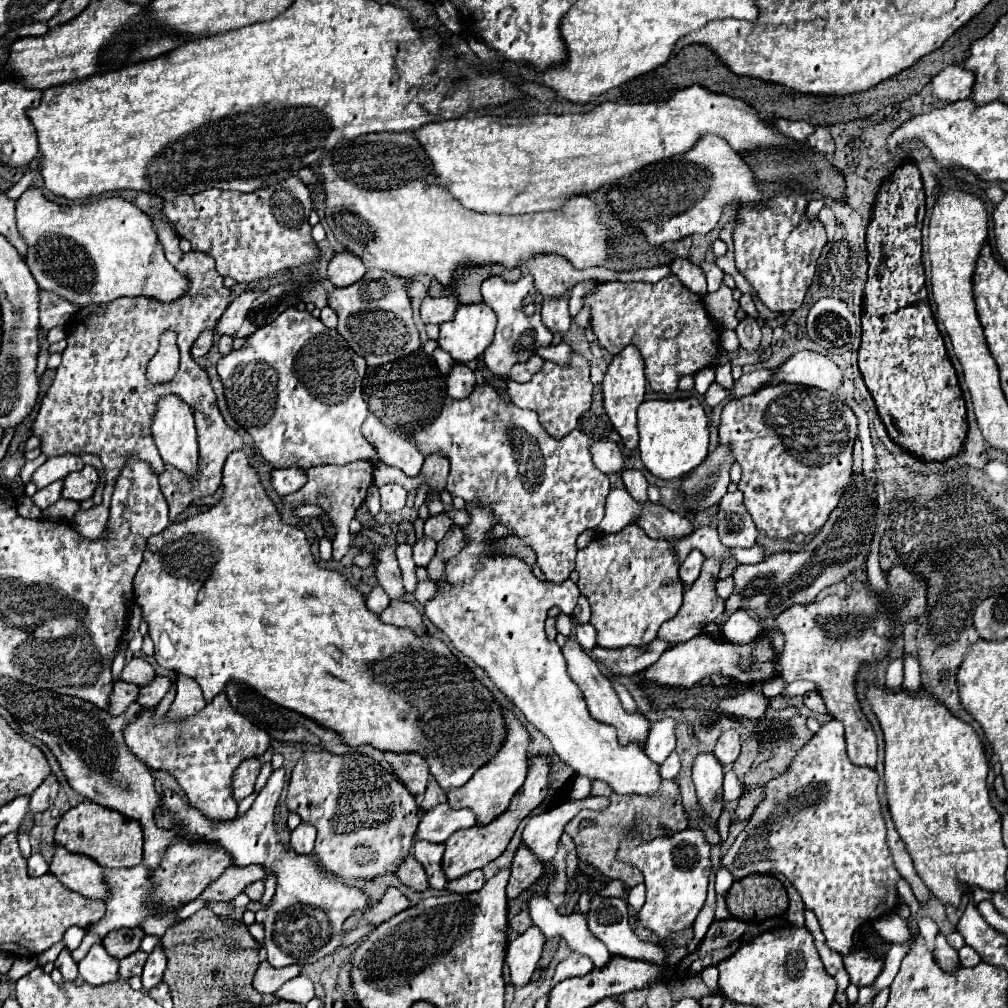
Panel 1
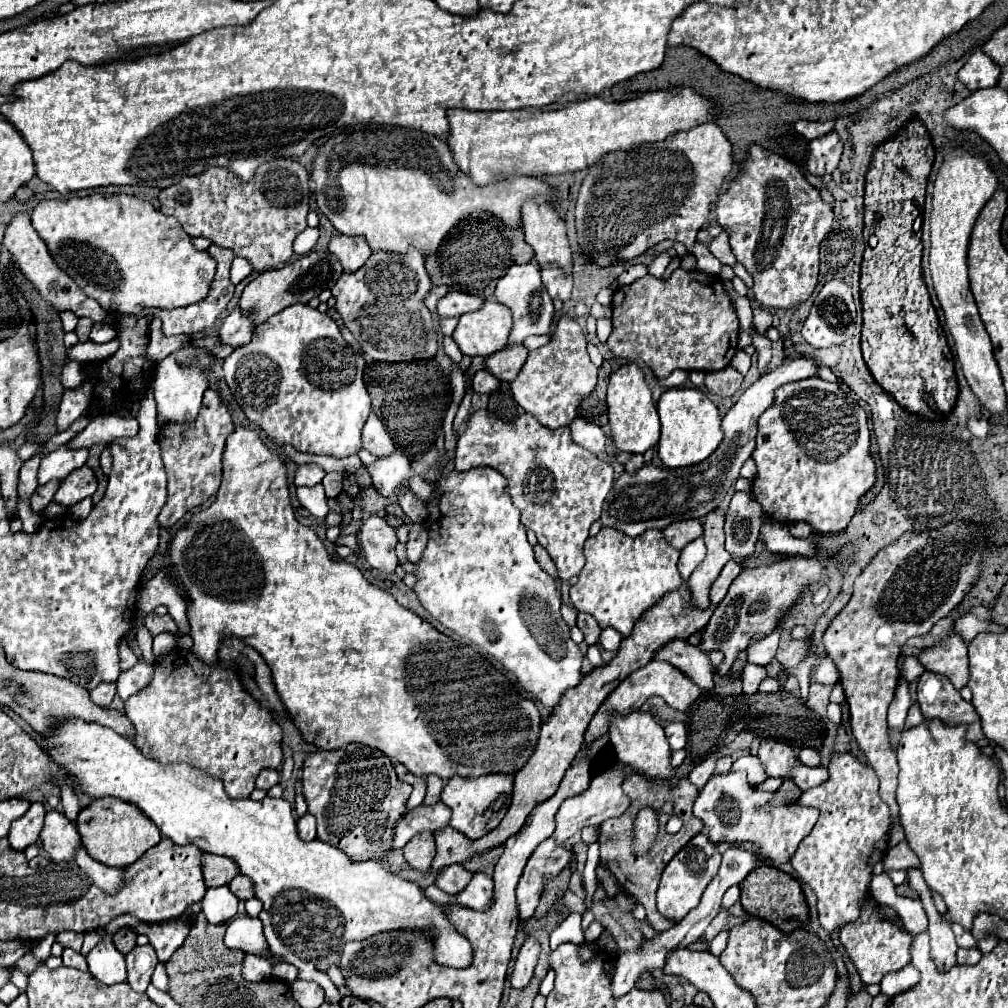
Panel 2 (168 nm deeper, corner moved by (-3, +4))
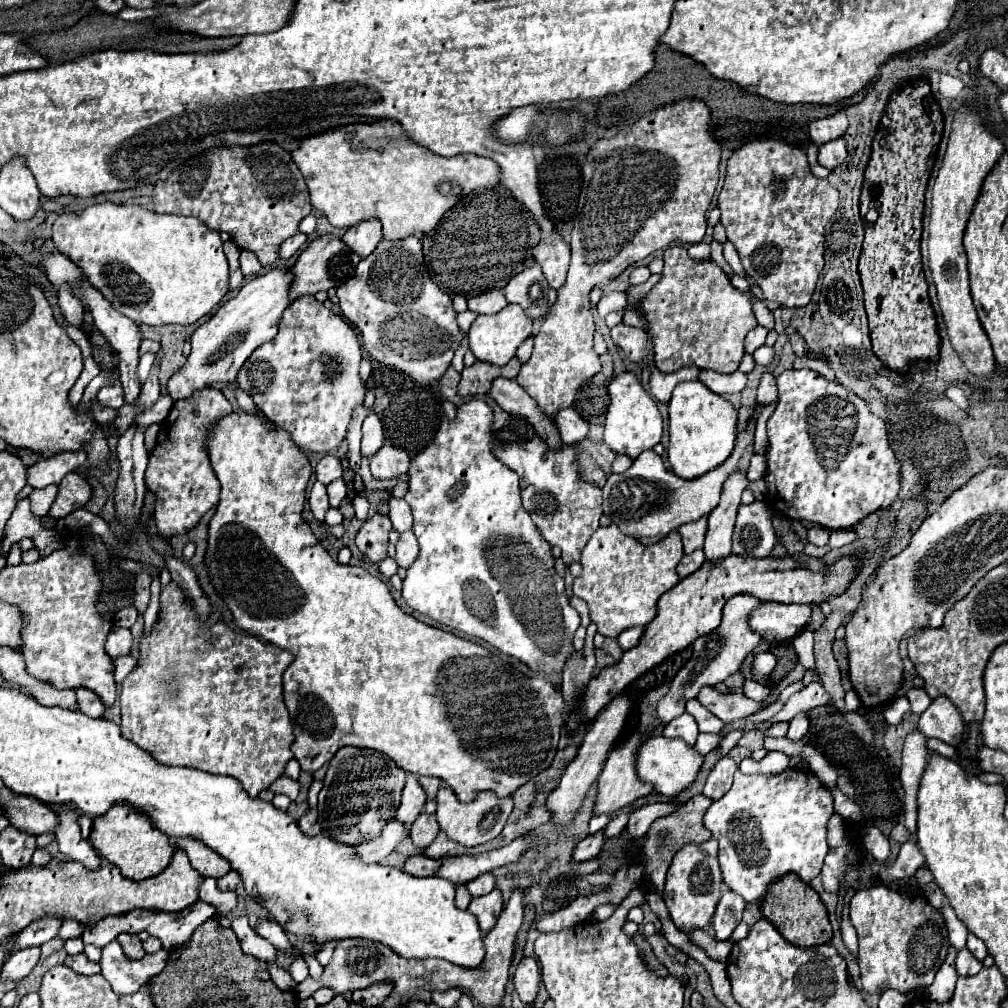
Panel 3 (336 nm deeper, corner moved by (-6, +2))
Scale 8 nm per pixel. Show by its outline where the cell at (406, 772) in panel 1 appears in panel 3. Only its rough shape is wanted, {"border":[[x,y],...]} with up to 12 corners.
{"border":[[406,774],[396,820],[412,826],[424,812],[424,788]]}

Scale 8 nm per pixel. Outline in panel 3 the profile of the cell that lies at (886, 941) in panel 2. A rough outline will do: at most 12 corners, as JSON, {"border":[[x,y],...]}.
{"border":[[922,895],[852,896],[868,994],[930,986],[950,946]]}

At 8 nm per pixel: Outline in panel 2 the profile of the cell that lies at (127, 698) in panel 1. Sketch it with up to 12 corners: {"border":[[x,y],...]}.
{"border":[[99,684],[89,690],[97,706],[109,706],[115,696],[115,684]]}

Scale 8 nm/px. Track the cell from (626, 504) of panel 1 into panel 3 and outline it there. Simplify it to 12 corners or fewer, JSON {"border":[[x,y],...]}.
{"border":[[752,406],[732,454],[678,478],[644,450],[608,476],[604,514],[644,546],[708,516],[752,444]]}

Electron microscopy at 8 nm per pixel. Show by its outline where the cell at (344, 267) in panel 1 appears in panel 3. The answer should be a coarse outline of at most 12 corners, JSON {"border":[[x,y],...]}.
{"border":[[378,220],[348,228],[342,242],[360,258],[382,240]]}

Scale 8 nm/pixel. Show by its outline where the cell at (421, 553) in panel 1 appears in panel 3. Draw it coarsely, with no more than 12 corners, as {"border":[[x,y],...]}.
{"border":[[412,532],[400,534],[396,562],[408,568],[418,554],[418,542]]}

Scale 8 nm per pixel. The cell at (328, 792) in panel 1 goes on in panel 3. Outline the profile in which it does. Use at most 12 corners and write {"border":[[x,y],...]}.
{"border":[[340,748],[318,794],[322,832],[354,846],[396,818],[406,772]]}

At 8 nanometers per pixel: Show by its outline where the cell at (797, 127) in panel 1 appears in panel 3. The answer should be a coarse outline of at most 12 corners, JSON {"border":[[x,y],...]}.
{"border":[[844,112],[808,126],[816,144],[840,138],[848,128]]}

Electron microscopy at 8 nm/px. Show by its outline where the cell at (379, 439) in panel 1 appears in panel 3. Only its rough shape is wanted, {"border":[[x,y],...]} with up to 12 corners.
{"border":[[372,412],[362,424],[362,456],[384,446],[380,418]]}

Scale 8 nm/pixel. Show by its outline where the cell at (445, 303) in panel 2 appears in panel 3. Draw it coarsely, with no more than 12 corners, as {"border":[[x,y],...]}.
{"border":[[502,290],[468,300],[468,310],[496,314],[506,306]]}

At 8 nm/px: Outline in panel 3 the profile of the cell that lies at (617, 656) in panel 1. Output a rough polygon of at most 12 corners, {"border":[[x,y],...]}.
{"border":[[712,686],[698,694],[722,722],[746,718],[760,710],[760,702],[724,696]]}

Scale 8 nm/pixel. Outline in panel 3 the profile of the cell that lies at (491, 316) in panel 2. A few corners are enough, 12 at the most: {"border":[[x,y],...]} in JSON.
{"border":[[522,306],[478,316],[472,354],[504,366],[532,334]]}

